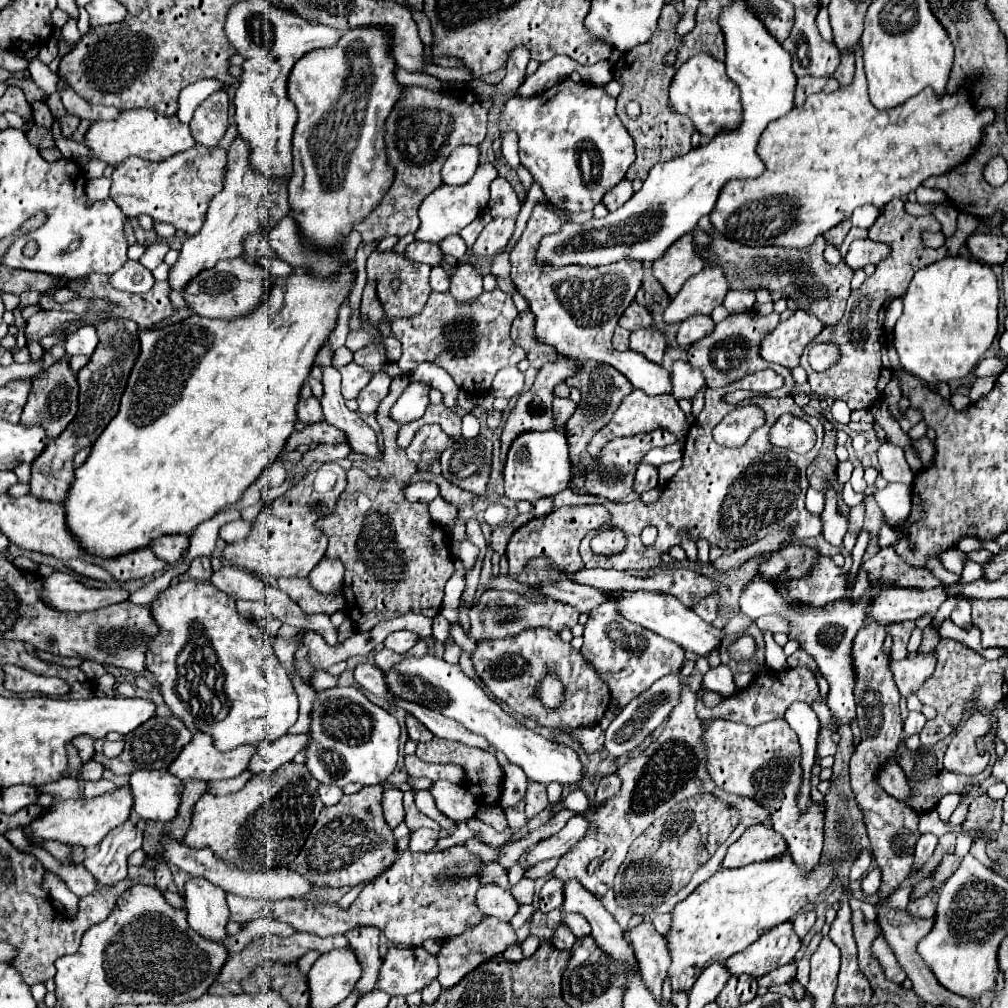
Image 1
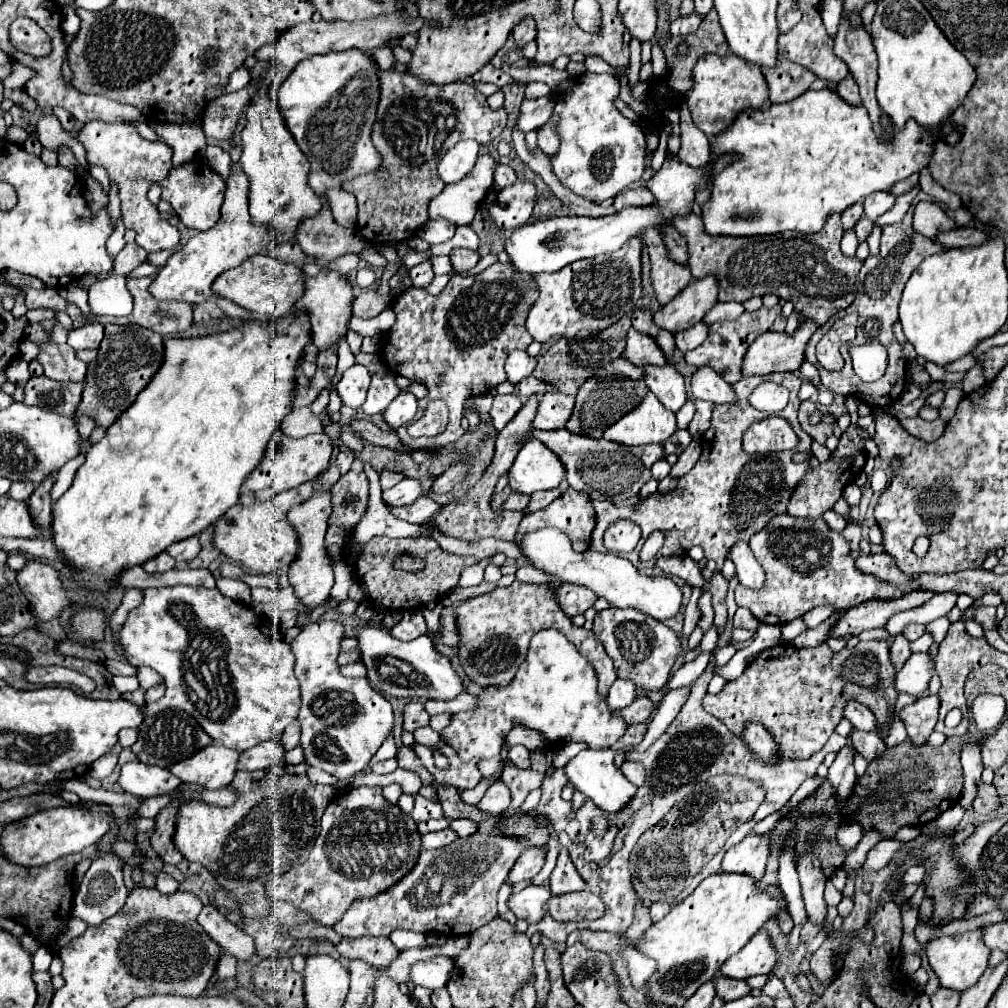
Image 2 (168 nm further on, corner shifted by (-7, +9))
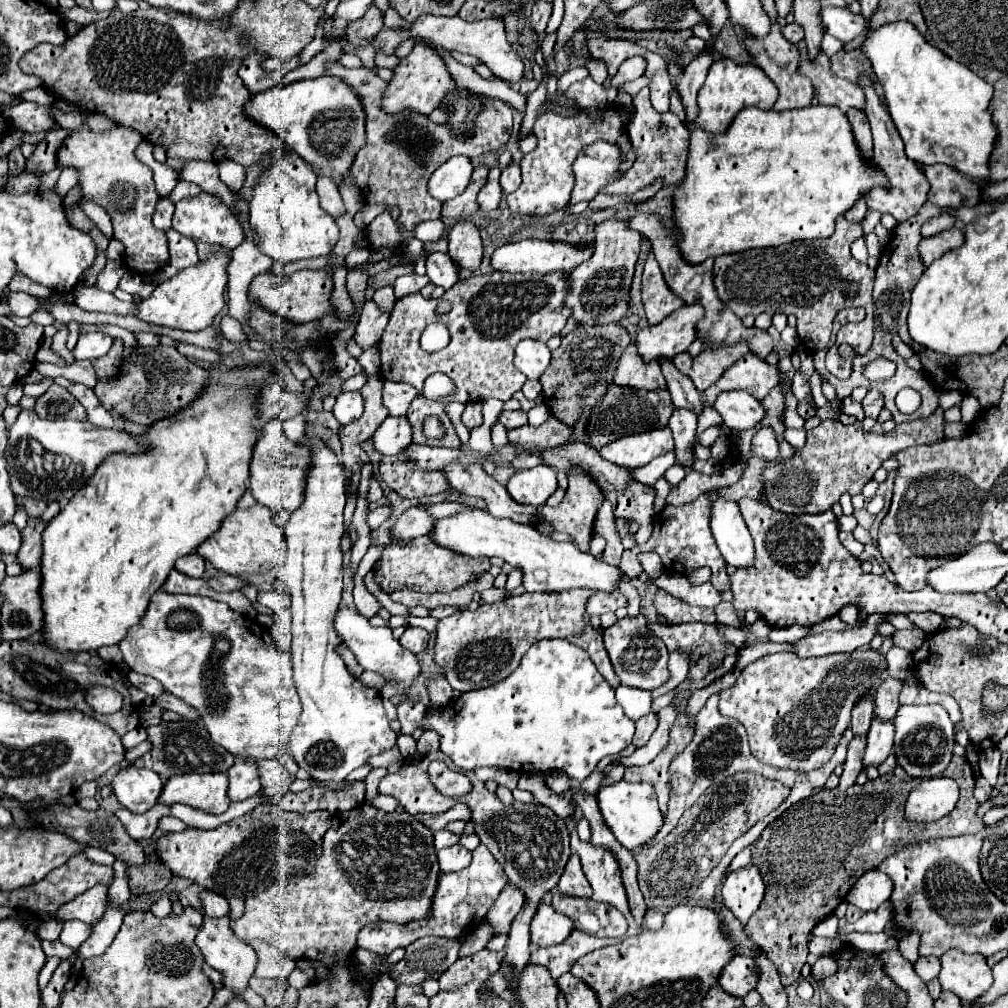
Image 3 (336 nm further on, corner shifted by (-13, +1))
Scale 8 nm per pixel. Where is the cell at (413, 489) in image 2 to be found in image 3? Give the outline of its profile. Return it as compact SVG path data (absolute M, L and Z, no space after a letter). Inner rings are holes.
M390 504L372 510L372 512L368 514L368 524L370 524L370 528L378 528L380 524L384 524L384 522L392 516L392 512L394 512L394 508L392 508Z

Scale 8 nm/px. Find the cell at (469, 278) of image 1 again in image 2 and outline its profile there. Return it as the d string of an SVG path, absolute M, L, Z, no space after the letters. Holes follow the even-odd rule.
M454 248L450 252L450 260L452 260L454 270L462 272L462 270L472 270L478 264L480 256L478 256L478 252L468 250L468 248Z

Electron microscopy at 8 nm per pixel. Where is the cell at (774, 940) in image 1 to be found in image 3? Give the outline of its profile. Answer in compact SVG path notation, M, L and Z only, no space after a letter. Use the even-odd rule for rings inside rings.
M736 954L734 960L722 970L718 984L732 996L744 998L758 984L758 966L750 956Z

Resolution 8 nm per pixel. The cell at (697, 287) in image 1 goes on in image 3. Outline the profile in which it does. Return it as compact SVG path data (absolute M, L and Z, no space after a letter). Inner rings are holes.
M684 304L660 324L646 326L638 332L638 352L644 360L658 360L660 356L674 358L696 340L702 316L704 308L700 304Z

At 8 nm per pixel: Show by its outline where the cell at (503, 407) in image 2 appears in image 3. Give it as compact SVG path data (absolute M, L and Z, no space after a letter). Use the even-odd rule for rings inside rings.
M506 410L506 412L500 414L498 422L504 424L506 430L512 430L512 428L518 428L518 426L528 424L528 420L526 420L526 412L524 412L524 410Z

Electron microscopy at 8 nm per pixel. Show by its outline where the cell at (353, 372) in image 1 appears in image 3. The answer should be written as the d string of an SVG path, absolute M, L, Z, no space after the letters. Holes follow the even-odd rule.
M342 392L336 398L334 410L332 414L342 422L342 424L350 424L354 420L358 420L364 412L364 398L360 392Z

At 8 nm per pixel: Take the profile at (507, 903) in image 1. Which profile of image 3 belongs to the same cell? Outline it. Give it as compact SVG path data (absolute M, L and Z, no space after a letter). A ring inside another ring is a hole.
M540 902L530 924L530 936L536 946L560 944L562 940L568 938L572 930L574 930L574 924L570 918L558 914L550 904Z

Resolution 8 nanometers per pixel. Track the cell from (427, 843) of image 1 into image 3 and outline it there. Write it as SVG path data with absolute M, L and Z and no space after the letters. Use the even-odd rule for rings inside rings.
M454 844L454 846L438 850L436 856L438 856L442 872L456 872L456 870L462 870L470 864L472 852L466 850L464 846L460 846L460 844Z

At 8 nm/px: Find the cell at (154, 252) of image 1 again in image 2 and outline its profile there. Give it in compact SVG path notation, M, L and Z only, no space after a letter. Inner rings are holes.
M92 120L78 128L76 140L86 148L88 164L96 164L106 168L110 180L118 186L122 220L126 228L136 232L136 244L146 252L168 250L180 242L180 232L176 226L166 222L158 208L148 202L146 192L152 184L164 180L172 168L172 148L164 142L148 142L144 140L134 126L130 124L108 124L102 120Z

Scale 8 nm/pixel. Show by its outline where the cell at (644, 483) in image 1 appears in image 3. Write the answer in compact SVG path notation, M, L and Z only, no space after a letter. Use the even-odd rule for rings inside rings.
M680 464L670 466L670 468L666 470L666 474L664 474L664 478L666 478L670 484L674 484L674 486L676 486L684 476L686 476L686 468L682 468Z

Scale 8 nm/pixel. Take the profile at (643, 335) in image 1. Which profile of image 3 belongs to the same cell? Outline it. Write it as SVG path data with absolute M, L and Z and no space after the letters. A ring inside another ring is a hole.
M632 342L620 362L618 362L618 368L616 368L616 376L614 376L614 382L616 384L622 384L622 386L634 386L634 388L662 388L666 386L666 380L662 376L662 370L660 370L660 364L656 360L642 360L642 356L638 354L638 346L636 342Z

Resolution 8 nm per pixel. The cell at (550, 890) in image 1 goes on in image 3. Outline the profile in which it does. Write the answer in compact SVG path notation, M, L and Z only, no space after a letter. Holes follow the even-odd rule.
M576 854L570 856L570 860L560 876L558 890L560 890L560 894L566 894L566 896L590 898L590 884L582 872L582 866L580 866L580 860Z

